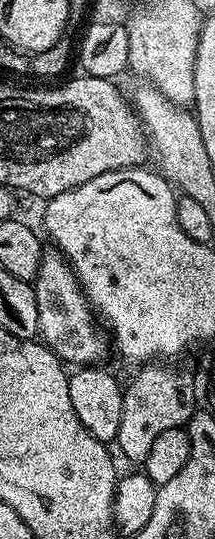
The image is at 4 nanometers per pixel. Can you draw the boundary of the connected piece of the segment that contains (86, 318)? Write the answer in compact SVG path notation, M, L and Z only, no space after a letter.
M53 251L54 253L46 253L43 252L38 259L38 271L36 276L34 277L32 284L34 287L34 295L36 299L36 311L38 312L38 337L40 338L43 345L46 346L47 349L51 349L53 351L55 357L58 357L70 367L94 367L99 363L102 363L102 360L106 357L106 341L108 345L108 337L101 333L98 330L98 325L94 322L94 317L96 319L95 310L92 308L90 303L90 298L86 296L85 290L82 289L82 282L77 273L74 271L74 266L70 264L69 260L61 252Z

